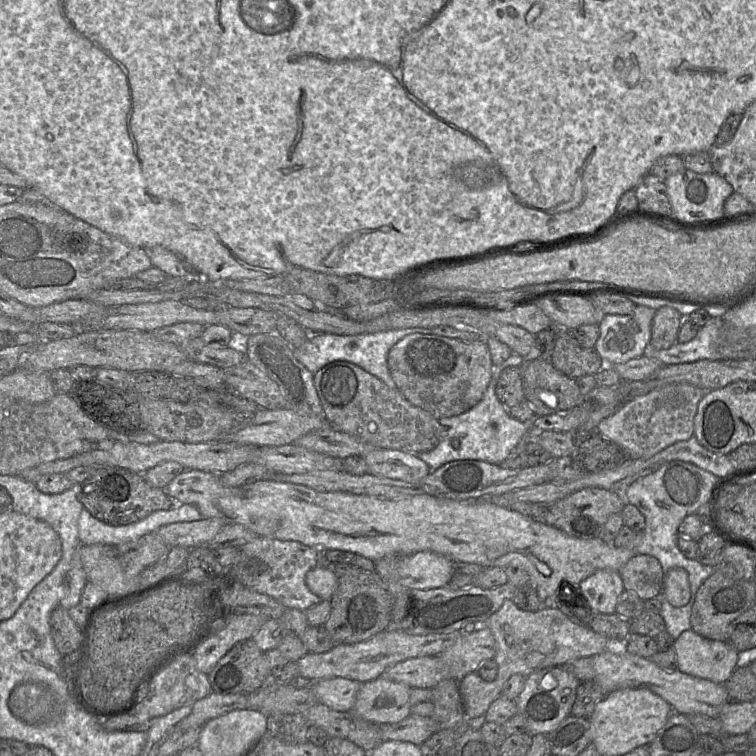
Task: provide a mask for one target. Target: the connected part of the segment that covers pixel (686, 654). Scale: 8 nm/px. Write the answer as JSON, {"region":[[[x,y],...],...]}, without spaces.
{"region":[[[688,629],[674,640],[677,669],[723,684],[737,667],[738,651],[729,641],[705,638]]]}

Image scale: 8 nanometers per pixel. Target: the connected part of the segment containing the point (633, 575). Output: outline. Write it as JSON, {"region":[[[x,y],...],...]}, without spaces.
{"region":[[[637,554],[619,571],[624,588],[632,590],[646,601],[657,597],[663,590],[665,573],[657,558]]]}

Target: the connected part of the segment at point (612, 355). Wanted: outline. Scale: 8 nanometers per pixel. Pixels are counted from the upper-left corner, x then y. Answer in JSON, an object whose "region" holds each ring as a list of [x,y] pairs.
{"region":[[[637,305],[632,314],[607,314],[599,323],[600,335],[594,350],[607,365],[625,363],[648,352],[651,340],[651,326],[656,310],[647,306]]]}

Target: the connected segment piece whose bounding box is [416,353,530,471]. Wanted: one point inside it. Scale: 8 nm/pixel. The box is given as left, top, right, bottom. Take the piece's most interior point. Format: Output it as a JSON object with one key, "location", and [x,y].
{"location":[487,432]}

